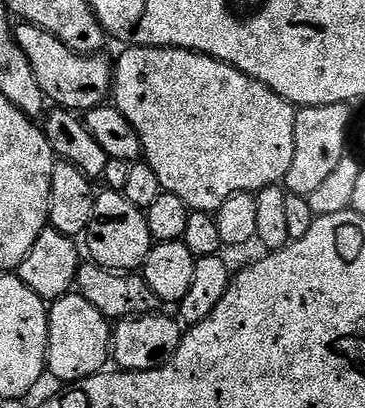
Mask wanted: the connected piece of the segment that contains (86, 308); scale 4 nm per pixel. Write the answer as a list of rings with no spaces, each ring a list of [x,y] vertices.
[[[80,293],[64,295],[62,299],[52,300],[49,307],[49,336],[47,337],[47,357],[45,365],[50,376],[54,375],[61,385],[76,385],[92,375],[100,375],[106,370],[105,362],[111,359],[111,323],[105,318],[91,301],[87,301]]]

